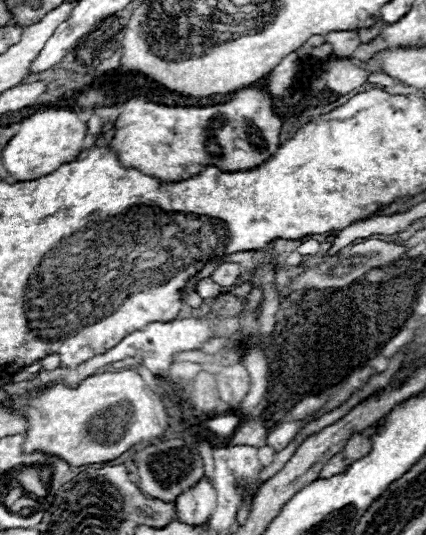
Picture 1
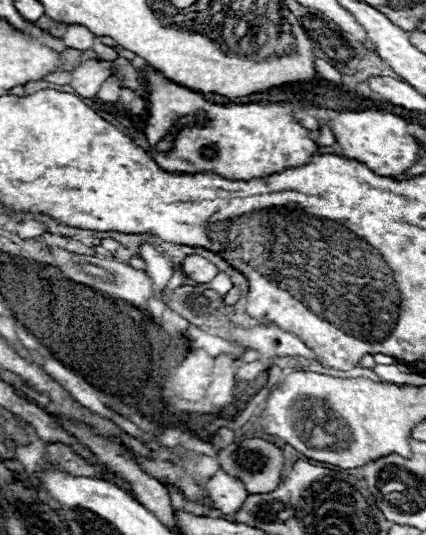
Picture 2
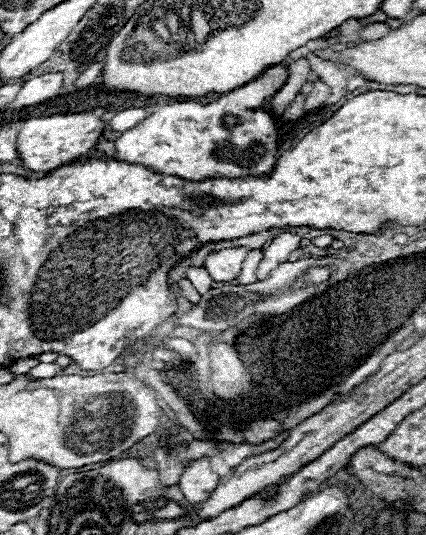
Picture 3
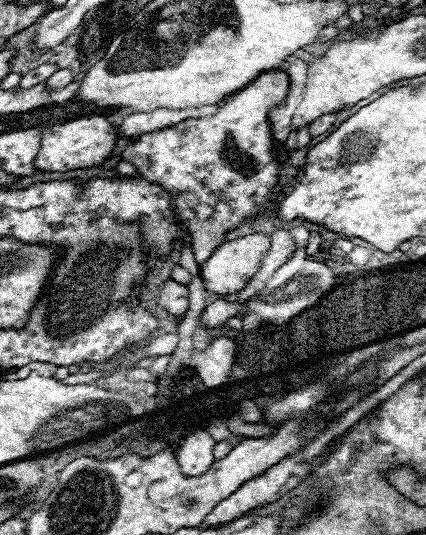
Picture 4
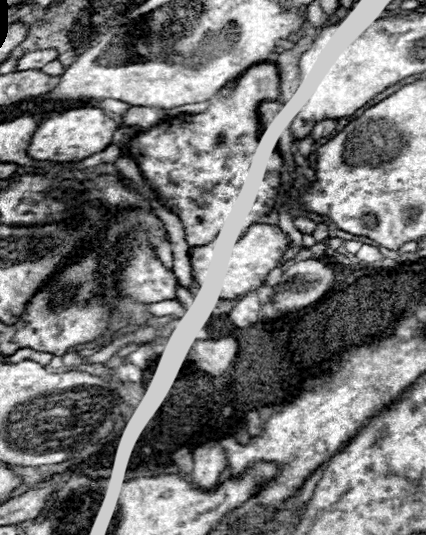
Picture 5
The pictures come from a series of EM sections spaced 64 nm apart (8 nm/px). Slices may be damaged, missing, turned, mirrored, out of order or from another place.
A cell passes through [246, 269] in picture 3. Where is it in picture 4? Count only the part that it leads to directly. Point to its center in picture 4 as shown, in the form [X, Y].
[282, 244]

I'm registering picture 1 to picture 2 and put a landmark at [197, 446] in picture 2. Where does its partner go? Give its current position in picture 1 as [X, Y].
[228, 446]

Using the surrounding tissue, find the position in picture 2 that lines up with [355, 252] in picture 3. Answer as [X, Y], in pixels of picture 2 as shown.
[70, 252]

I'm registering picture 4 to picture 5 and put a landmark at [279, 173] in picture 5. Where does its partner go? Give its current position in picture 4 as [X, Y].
[275, 177]

